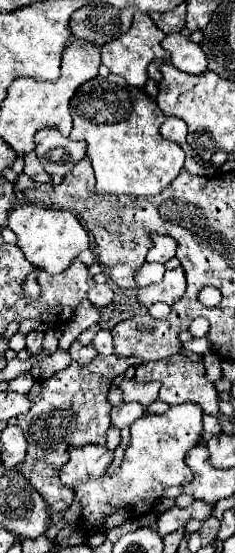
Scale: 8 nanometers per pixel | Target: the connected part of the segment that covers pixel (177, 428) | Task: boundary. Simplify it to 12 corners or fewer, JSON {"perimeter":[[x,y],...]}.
{"perimeter":[[179,404],[131,426],[115,474],[77,484],[81,530],[138,519],[187,484],[201,406]]}

